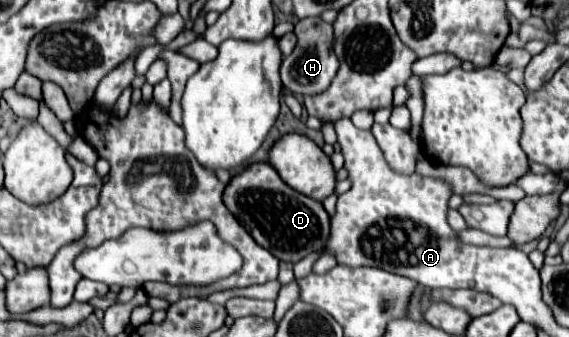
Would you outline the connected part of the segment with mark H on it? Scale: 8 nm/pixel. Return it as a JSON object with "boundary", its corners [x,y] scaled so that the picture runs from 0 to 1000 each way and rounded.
{"boundary":[[[534,53],[534,59],[524,59],[517,101],[524,107],[524,131],[520,131],[517,154],[510,166],[503,166],[496,184],[496,202],[492,202],[496,249],[517,285],[562,279],[580,255],[583,231],[594,214],[594,172],[583,148],[583,113],[587,113],[583,71],[573,71],[562,53]]]}

